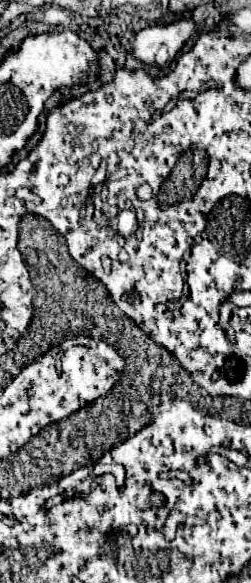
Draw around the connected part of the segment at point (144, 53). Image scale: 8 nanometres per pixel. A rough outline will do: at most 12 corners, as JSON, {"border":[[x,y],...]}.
{"border":[[192,18],[146,26],[132,54],[144,64],[170,62],[194,34]]}

